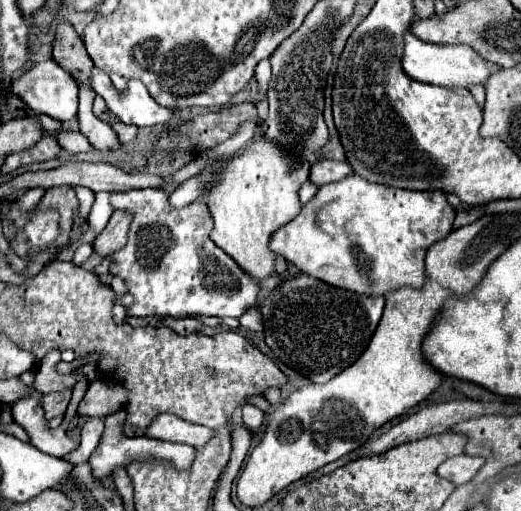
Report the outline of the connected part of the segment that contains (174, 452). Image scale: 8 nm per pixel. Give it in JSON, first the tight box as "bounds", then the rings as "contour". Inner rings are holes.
{"bounds":[90,412,196,482],"contour":[[[116,412],[110,414],[108,418],[104,418],[104,434],[100,438],[100,444],[96,446],[96,450],[90,456],[90,466],[92,466],[92,476],[96,482],[106,482],[108,478],[112,478],[112,474],[120,468],[128,468],[130,462],[170,462],[176,470],[190,470],[192,462],[194,462],[194,454],[196,448],[188,446],[188,444],[176,444],[176,442],[166,442],[166,440],[156,440],[156,438],[148,438],[148,436],[132,436],[128,438],[124,434],[124,424],[126,420],[126,412]]]}

